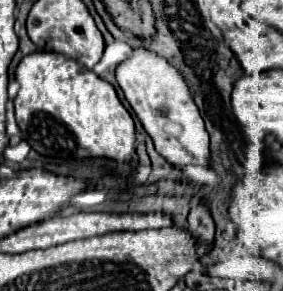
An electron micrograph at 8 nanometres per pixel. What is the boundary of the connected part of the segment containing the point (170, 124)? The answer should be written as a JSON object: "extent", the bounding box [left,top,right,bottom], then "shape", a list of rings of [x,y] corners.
{"extent":[116,47,210,167],"shape":[[[146,47],[132,49],[130,57],[116,67],[116,81],[124,91],[126,101],[134,109],[146,133],[152,137],[156,151],[174,167],[180,165],[210,165],[208,133],[194,103],[194,97],[182,73],[168,63],[166,57]]]}

